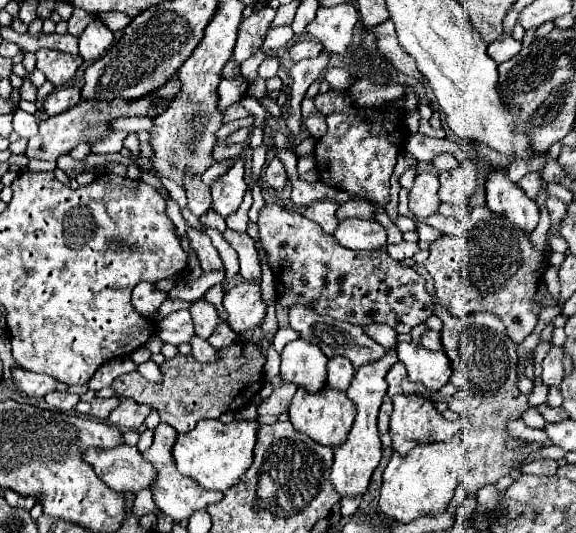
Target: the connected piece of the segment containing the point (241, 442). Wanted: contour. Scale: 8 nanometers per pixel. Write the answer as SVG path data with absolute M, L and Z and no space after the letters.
M204 419L200 421L192 431L178 435L176 445L172 449L178 471L190 479L194 479L200 487L212 489L212 491L226 491L238 479L252 463L252 451L254 451L254 435L256 435L258 423L256 421L232 421L230 425L224 425L220 421Z

